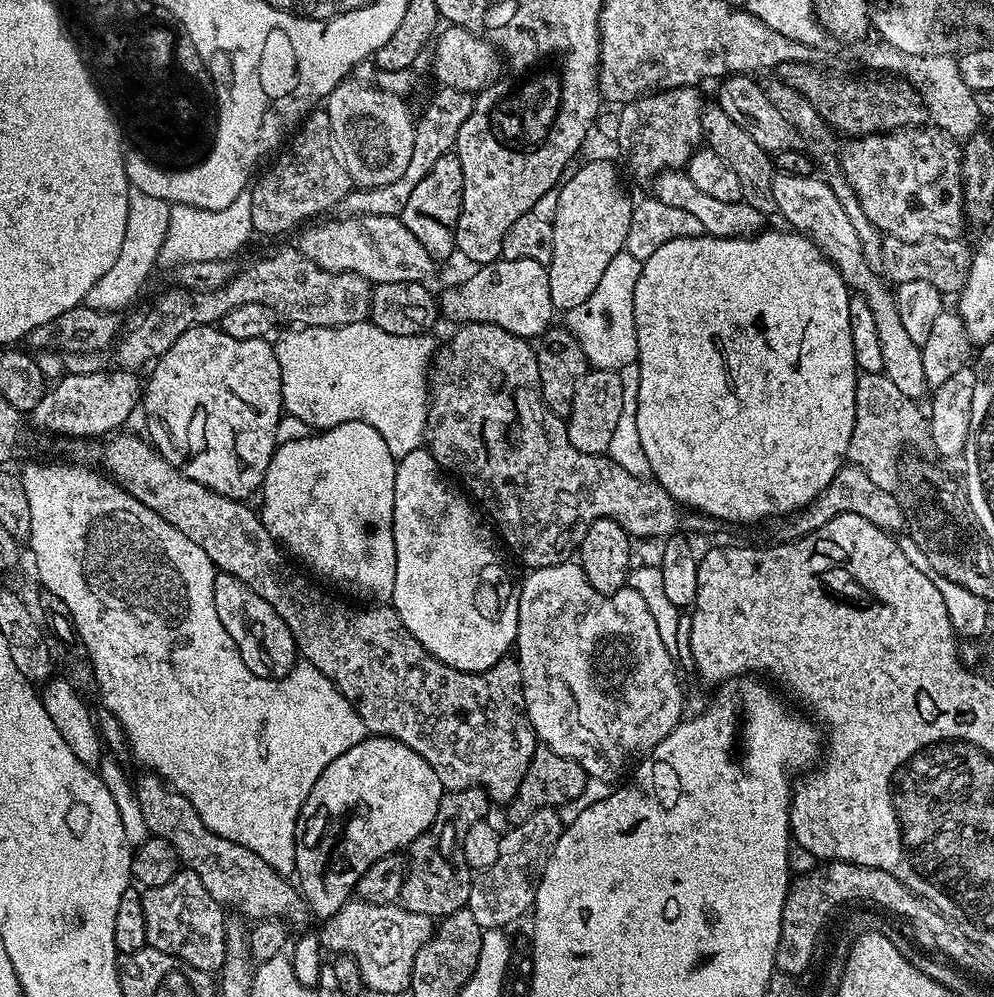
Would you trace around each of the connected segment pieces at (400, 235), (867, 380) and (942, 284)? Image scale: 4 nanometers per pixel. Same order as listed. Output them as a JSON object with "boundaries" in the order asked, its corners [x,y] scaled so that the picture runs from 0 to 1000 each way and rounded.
{"boundaries":[[[[346,215],[343,221],[325,221],[311,224],[301,234],[300,251],[329,273],[358,273],[375,286],[388,283],[418,285],[430,282],[430,277],[441,269],[440,262],[425,251],[425,243],[408,231],[402,217]]],[[[865,373],[861,379],[859,435],[855,435],[852,460],[871,471],[887,491],[901,493],[909,449],[934,449],[934,419],[923,402],[911,399],[888,373]]],[[[890,236],[886,243],[884,262],[888,276],[898,286],[907,283],[936,283],[936,287],[940,287],[945,293],[964,295],[970,289],[970,284],[976,275],[979,254],[979,250],[973,249],[968,242],[969,240],[966,239],[960,241],[936,239],[924,243],[907,243],[907,239]]]]}

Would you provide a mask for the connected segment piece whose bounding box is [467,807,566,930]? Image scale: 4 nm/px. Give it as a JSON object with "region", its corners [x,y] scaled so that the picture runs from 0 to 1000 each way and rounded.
{"region":[[[551,809],[533,816],[529,824],[516,826],[504,838],[503,848],[501,849],[501,862],[497,864],[497,869],[480,874],[475,881],[473,889],[473,901],[470,911],[473,917],[477,917],[477,925],[485,933],[492,931],[510,932],[510,927],[515,927],[523,918],[530,916],[539,906],[539,894],[541,885],[549,873],[549,865],[561,845],[561,841],[567,836],[569,827],[563,823],[563,815],[558,809]]]}

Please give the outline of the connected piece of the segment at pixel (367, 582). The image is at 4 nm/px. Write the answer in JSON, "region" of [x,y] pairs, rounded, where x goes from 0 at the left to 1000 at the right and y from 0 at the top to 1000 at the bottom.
{"region":[[[363,421],[344,423],[321,435],[310,436],[314,437],[302,437],[287,445],[285,442],[272,459],[264,486],[266,503],[260,506],[262,522],[279,546],[295,559],[298,557],[303,567],[311,566],[332,585],[347,590],[354,598],[363,598],[366,604],[393,603],[398,575],[396,479],[399,458],[392,455],[388,439],[384,439],[376,427]]]}

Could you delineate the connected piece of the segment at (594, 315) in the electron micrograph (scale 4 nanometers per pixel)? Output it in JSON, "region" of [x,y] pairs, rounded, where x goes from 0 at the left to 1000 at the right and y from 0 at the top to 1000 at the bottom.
{"region":[[[631,251],[624,252],[607,272],[594,299],[569,313],[569,328],[586,347],[597,370],[623,373],[640,364],[642,335],[638,327],[638,287],[642,287],[642,275],[646,275],[646,263]]]}

